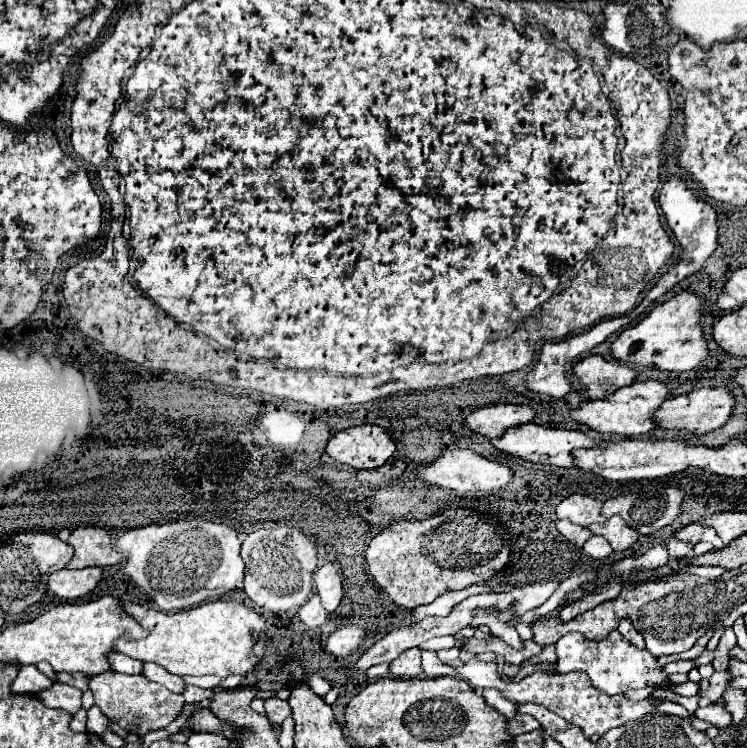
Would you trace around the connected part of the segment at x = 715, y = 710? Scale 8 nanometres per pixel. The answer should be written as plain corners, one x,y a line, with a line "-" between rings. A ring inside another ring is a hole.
711,703
711,705
707,705
707,707
697,709
697,711
695,711
695,717
701,719
701,721
707,721
707,723
711,723
711,725
717,725
719,729
731,725
731,715
729,715
723,707
719,707
717,703

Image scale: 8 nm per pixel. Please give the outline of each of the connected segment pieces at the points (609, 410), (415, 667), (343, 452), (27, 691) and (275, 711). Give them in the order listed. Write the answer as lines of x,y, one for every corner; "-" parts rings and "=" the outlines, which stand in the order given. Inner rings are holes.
647,379
647,381
635,381
627,387
617,389
613,395
597,401
583,401
579,409
571,411
571,417
601,431
601,433
617,433
623,437
629,435
641,435
641,433
651,433
657,427
655,421
655,411
661,407
661,403
669,397
669,389
663,381
=
409,649
401,653
399,659
395,659
389,665
389,673
395,679
413,679
413,677
423,677
423,667
421,667
421,649
=
359,425
333,435
325,451
339,463
357,469
373,469
381,467
395,449
395,439
387,429
379,425
=
23,665
19,669
17,679
11,685
11,691
13,693
23,693
23,695
37,695
39,691
49,689
51,685
53,685
53,681
47,675
43,675
37,667
=
269,697
269,699
265,699
265,715
271,723
281,725
283,719
291,715
291,707
287,701
283,701
279,697

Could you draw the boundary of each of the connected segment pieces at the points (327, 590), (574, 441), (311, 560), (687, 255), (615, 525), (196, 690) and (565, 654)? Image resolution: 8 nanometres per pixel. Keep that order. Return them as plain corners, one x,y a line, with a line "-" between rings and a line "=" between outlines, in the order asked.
327,563
321,569
317,569
315,587
317,587
317,593
321,595
323,607
329,613
333,613
339,607
343,597
343,581
341,581
339,569
333,563
=
525,423
521,427
513,427
509,429
501,439
493,439
491,441
501,453
509,453
509,455
517,455
523,457
525,461
531,463
539,463
539,465
559,465
559,467
573,467
575,457
573,457
573,449
579,447
595,447
595,445
605,445
607,441
597,441
591,439
587,433
583,433
581,429
555,429
555,427
543,427
537,423
=
261,527
247,533
247,543
241,545
245,561
245,587
247,597
267,611
299,609
311,595
311,575
317,567
315,543
297,527
=
669,177
659,193
659,205
665,213
667,225
673,229
679,245
681,245
681,255
677,259
677,263
671,267
671,271
667,273
667,277
675,277
675,283
687,279
689,275
697,273
707,259
713,255
713,251
717,249
717,213
715,209
699,199
695,189
687,187
687,181
683,177
=
611,517
607,523
603,523
603,525
599,525
599,523
595,523
595,525
591,525
589,527
595,535
603,535
603,537
607,537
609,539
609,543
611,543
611,547
613,547
613,551
625,551
625,549
629,549
637,539
639,539
639,533
635,531
635,529
631,529
621,517
=
191,686
184,690
183,696
187,704
198,704
204,699
210,699
215,692
211,689
202,689
197,686
=
613,629
601,641
581,639
581,633
567,633
555,643
555,647
557,647
557,671
561,673
583,671
589,675
593,687
607,695
617,695
629,689
645,689
645,687
665,687
665,689
675,687
675,683
669,681
669,675
657,663
657,657
653,657
647,649
631,645
617,629

